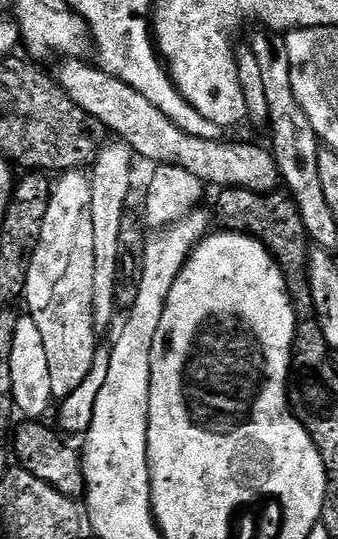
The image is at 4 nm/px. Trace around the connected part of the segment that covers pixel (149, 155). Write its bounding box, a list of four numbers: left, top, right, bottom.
[54,58,281,194]

